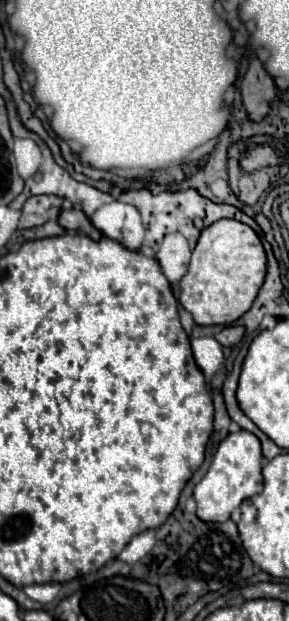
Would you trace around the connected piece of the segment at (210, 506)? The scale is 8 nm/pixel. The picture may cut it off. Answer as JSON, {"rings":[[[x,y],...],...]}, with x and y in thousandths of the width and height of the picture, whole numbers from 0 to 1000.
{"rings":[[[827,692],[792,699],[751,721],[744,738],[702,767],[702,773],[675,783],[668,802],[682,808],[682,834],[723,844],[785,841],[799,824],[834,815],[841,805],[896,795],[910,786],[903,767],[903,712],[855,692]]]}

